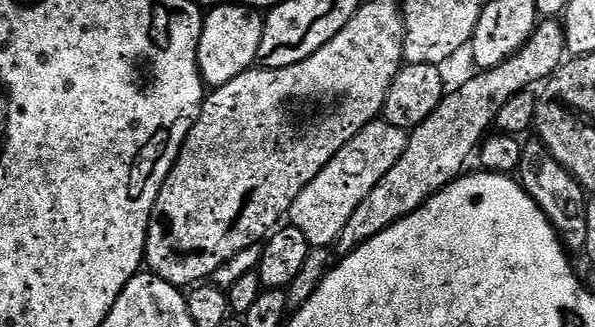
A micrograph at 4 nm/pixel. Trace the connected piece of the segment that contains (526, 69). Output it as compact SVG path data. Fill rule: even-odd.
M544 17L537 22L530 41L526 41L526 45L522 45L522 49L505 63L481 70L476 73L480 75L466 80L457 91L449 90L438 109L410 132L406 149L402 157L398 157L394 169L390 169L390 173L374 185L366 201L354 209L350 221L346 221L342 233L336 238L335 254L340 257L348 255L390 225L413 215L427 199L465 174L468 158L477 154L482 140L495 124L498 109L502 109L502 105L518 92L551 79L564 66L567 55L563 22L556 17Z

